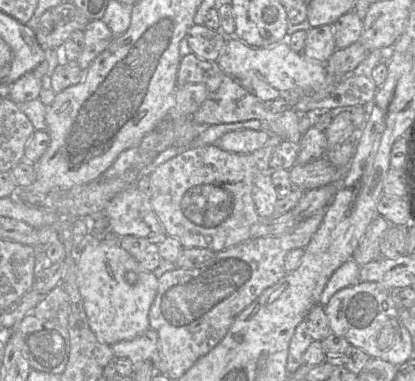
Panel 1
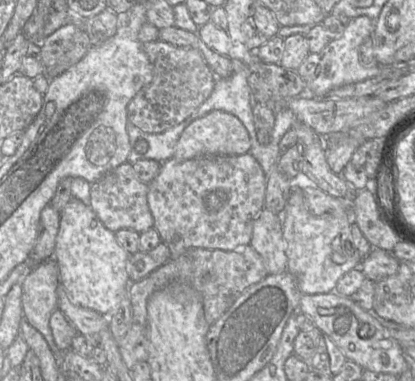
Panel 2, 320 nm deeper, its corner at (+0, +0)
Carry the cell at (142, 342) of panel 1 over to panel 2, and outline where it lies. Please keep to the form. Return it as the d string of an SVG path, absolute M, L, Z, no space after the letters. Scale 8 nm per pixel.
M61 283L57 288L57 298L57 309L66 316L78 334L94 338L98 344L98 335L103 329L109 327L109 318L94 310L74 304Z

